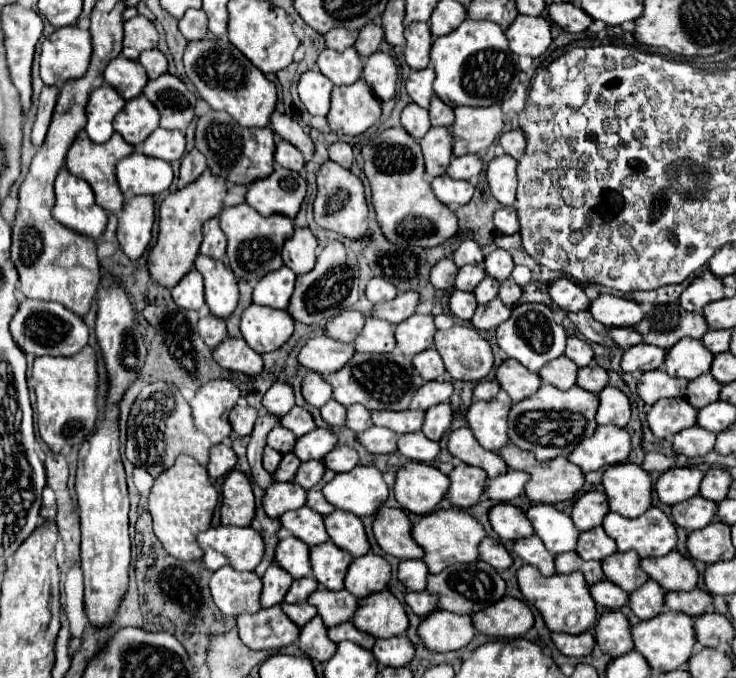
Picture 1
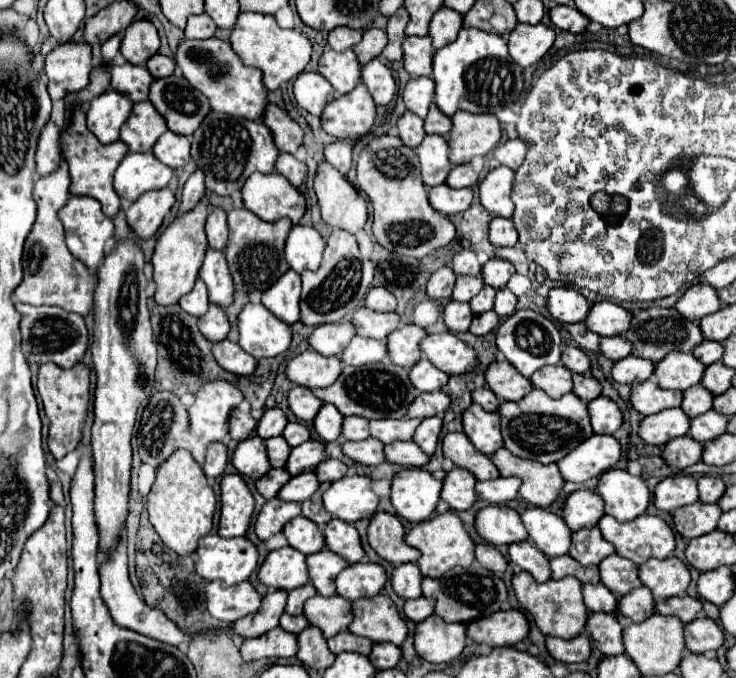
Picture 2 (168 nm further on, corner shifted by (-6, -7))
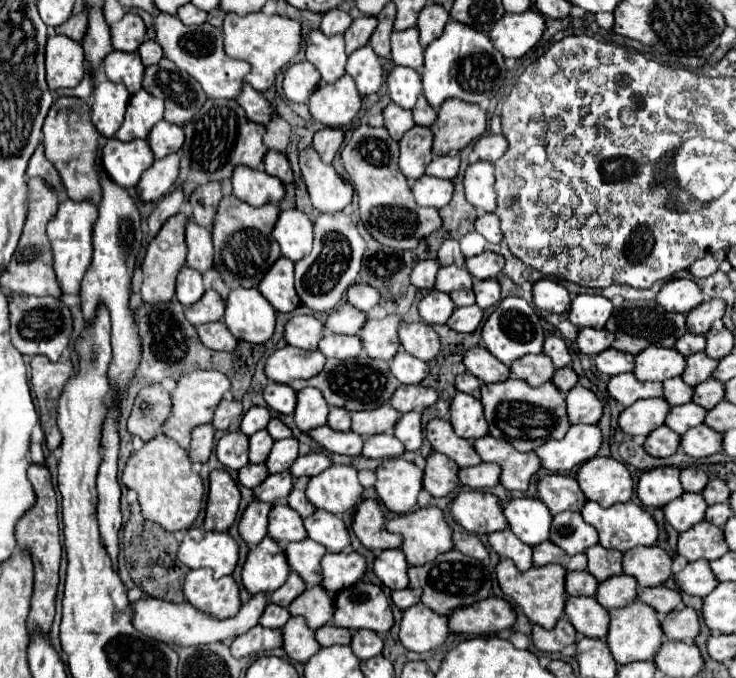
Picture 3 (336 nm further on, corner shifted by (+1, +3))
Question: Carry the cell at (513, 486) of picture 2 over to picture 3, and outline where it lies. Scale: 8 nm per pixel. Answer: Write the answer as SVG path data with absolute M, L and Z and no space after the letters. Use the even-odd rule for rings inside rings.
M476 464L470 468L460 468L458 470L458 478L464 486L474 488L474 490L484 490L484 488L492 488L498 484L500 478L500 468L498 464Z

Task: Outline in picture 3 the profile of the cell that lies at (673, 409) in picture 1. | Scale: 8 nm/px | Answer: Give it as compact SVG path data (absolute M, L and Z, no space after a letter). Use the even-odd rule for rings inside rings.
M636 400L632 406L624 408L618 416L618 426L622 432L636 436L648 436L648 432L656 430L664 424L670 406L666 400Z

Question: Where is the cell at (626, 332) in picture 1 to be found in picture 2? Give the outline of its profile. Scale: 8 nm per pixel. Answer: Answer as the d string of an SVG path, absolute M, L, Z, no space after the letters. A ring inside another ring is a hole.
M613 336L613 338L601 338L601 352L611 358L611 360L621 360L631 354L633 344L623 338L623 336Z

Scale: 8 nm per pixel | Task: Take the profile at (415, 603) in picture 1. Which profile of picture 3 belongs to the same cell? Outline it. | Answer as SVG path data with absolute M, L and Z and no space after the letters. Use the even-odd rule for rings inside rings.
M404 588L404 590L394 590L392 592L392 602L404 610L404 608L410 608L414 604L420 602L420 590L412 590L412 588Z

